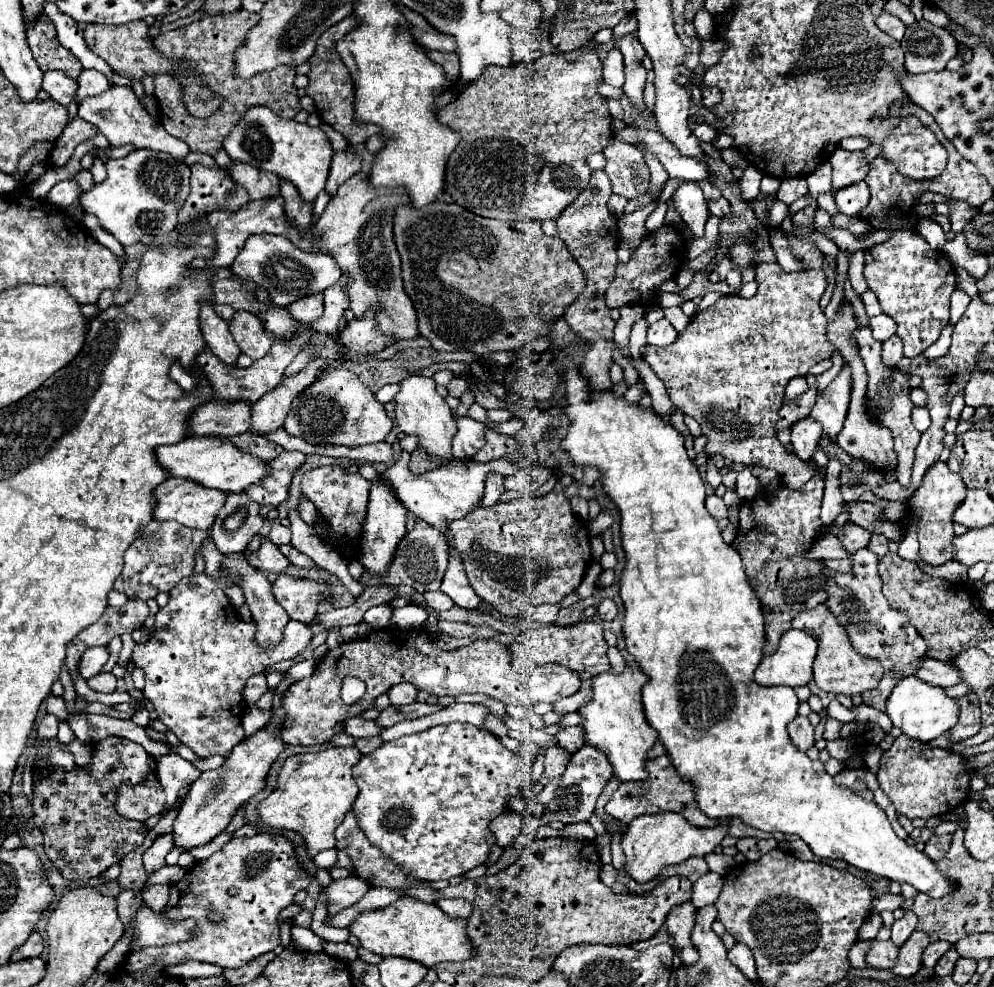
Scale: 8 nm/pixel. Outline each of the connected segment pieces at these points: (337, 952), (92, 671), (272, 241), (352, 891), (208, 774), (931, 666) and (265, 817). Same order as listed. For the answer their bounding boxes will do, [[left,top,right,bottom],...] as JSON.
[[324,943,358,963],[80,647,108,679],[232,233,340,305],[322,877,370,913],[174,725,284,849],[916,659,962,687],[258,747,362,857]]

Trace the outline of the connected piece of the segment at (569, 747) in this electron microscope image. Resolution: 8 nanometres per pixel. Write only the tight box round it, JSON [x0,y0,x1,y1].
[556,727,584,753]

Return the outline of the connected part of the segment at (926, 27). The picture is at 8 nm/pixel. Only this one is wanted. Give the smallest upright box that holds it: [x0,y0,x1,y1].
[902,19,958,73]

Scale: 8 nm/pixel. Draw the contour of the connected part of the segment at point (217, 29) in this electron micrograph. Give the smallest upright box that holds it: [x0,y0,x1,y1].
[154,9,300,155]

